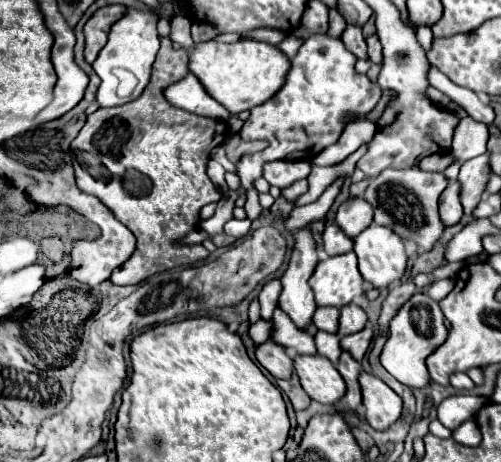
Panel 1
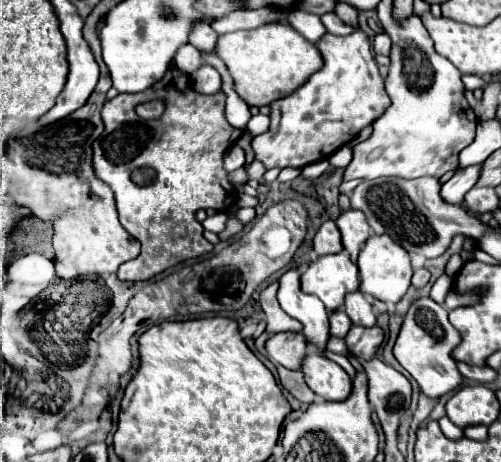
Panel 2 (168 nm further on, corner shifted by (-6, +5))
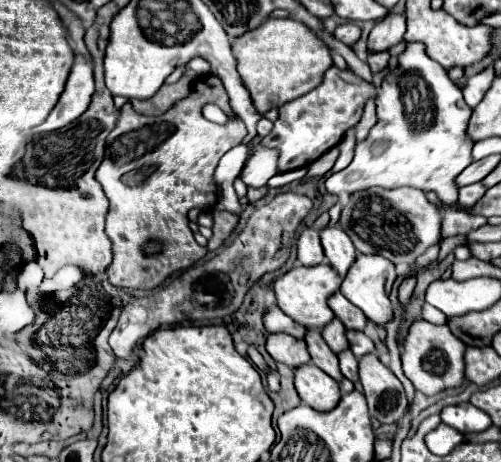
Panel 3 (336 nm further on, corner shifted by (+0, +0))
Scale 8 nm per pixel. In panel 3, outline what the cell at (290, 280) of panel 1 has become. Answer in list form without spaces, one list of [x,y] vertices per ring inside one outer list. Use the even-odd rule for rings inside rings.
[[[308,328],[308,334],[306,334],[304,342],[306,342],[306,346],[308,346],[308,354],[310,354],[312,362],[314,362],[318,368],[322,368],[328,376],[332,376],[336,382],[340,382],[340,380],[342,380],[342,372],[340,372],[340,368],[338,368],[338,358],[336,358],[336,354],[328,348],[328,344],[326,344],[324,338],[322,338],[322,334],[320,334],[318,330],[314,330],[314,328]]]

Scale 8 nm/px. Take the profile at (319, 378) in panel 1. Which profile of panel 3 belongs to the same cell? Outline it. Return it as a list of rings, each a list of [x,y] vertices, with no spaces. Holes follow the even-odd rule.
[[[304,364],[296,368],[294,374],[296,374],[294,384],[304,404],[312,406],[314,410],[328,412],[340,402],[338,382],[324,374],[324,370],[320,370],[318,366]]]

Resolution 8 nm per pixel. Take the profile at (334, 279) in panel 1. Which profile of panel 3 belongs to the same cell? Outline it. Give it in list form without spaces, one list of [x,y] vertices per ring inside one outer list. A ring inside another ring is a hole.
[[[324,262],[318,266],[292,268],[274,282],[274,292],[278,298],[278,306],[282,308],[284,314],[294,318],[302,326],[312,326],[316,330],[322,330],[334,318],[334,312],[328,306],[328,298],[340,290],[340,284],[342,284],[340,274],[336,274],[336,270],[332,270],[332,266]]]

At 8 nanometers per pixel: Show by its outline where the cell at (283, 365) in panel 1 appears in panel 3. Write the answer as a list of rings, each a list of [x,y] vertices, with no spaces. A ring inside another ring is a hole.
[[[270,334],[266,340],[266,352],[276,360],[290,368],[298,368],[310,362],[304,340],[298,340],[288,334]]]

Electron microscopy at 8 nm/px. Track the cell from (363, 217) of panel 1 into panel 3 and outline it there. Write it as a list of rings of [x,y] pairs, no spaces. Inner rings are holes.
[[[326,226],[320,232],[320,238],[322,238],[324,254],[330,260],[330,266],[340,276],[346,276],[348,268],[356,260],[356,248],[352,246],[352,240],[348,238],[348,234],[344,234],[344,230],[340,230],[338,226]]]

